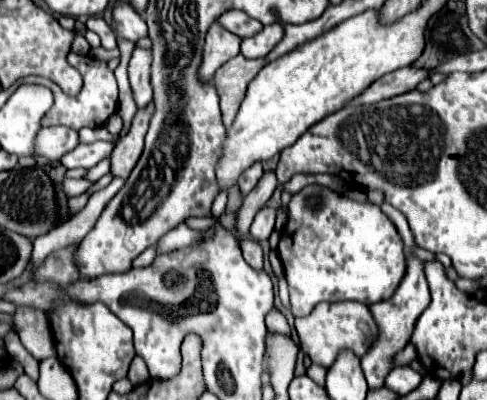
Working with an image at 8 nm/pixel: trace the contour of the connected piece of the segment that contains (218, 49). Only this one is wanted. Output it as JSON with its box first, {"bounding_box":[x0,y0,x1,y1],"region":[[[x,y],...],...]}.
{"bounding_box":[200,21,240,81],"region":[[[214,21],[208,29],[206,35],[206,45],[204,45],[204,57],[202,57],[202,67],[200,67],[200,79],[202,81],[212,81],[216,69],[224,65],[228,59],[240,53],[240,37],[232,35],[230,31],[224,31],[218,21]]]}

